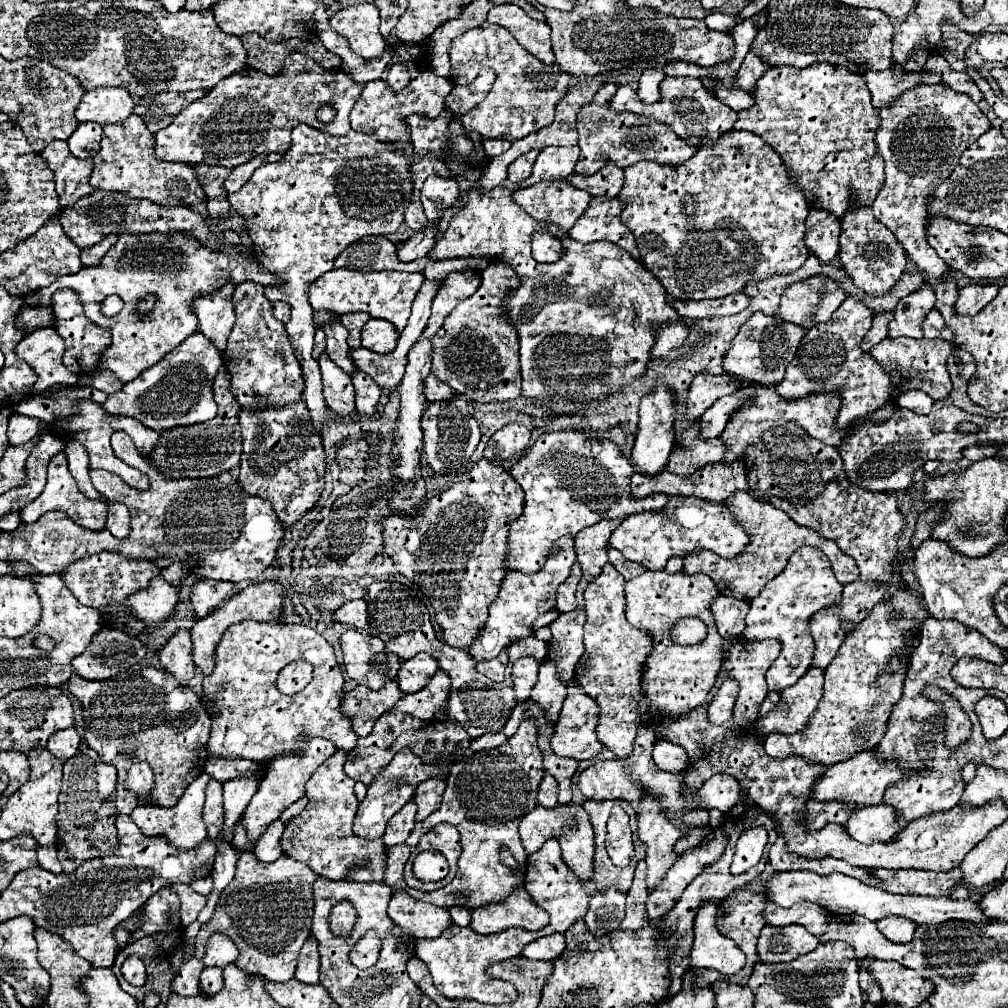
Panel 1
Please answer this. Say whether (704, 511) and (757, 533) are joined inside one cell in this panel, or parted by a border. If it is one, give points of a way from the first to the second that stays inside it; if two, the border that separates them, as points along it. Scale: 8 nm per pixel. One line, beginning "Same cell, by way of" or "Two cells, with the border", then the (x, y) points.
Two cells, with the border (743, 549), (749, 543), (747, 531), (742, 529), (741, 523), (735, 520), (735, 517), (723, 503)

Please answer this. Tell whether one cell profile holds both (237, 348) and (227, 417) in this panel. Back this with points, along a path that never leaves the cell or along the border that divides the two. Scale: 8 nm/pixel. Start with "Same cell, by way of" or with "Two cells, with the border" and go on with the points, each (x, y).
Two cells, with the border (223, 368), (226, 368), (226, 371), (230, 376), (230, 389), (232, 395), (234, 395), (234, 399), (238, 402), (239, 408), (241, 408)

